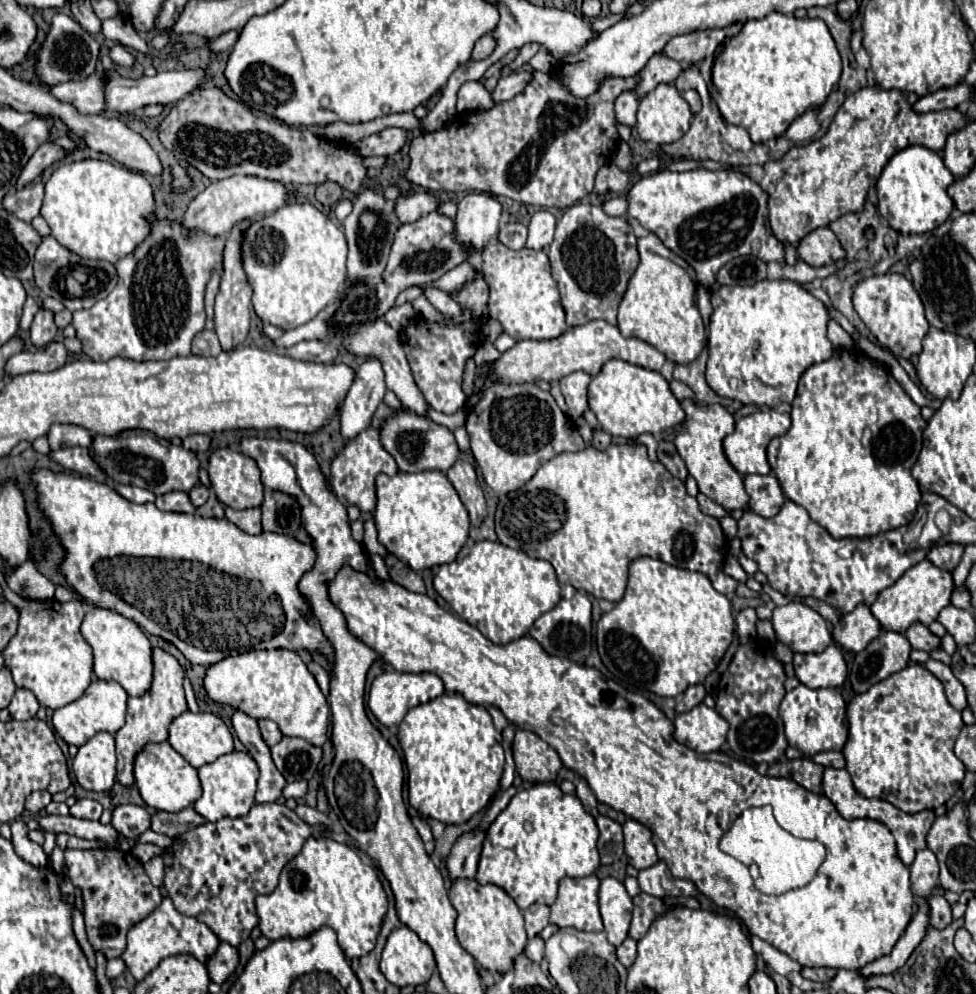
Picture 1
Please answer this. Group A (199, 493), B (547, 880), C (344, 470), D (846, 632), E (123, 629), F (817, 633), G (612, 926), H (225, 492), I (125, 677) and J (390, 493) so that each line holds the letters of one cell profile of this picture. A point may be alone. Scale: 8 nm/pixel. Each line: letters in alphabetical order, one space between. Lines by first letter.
A
B
C
D
E I
F
G
H
J

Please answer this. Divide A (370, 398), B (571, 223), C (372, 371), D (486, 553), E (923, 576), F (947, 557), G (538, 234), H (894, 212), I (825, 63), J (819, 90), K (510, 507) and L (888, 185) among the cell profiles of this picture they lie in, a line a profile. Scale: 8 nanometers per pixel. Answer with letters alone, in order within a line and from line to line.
A C
B
D
E
F
G
H L
I J
K

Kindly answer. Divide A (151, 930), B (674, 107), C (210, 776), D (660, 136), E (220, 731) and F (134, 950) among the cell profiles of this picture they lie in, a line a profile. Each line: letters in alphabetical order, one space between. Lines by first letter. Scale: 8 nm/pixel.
A F
B D
C
E

